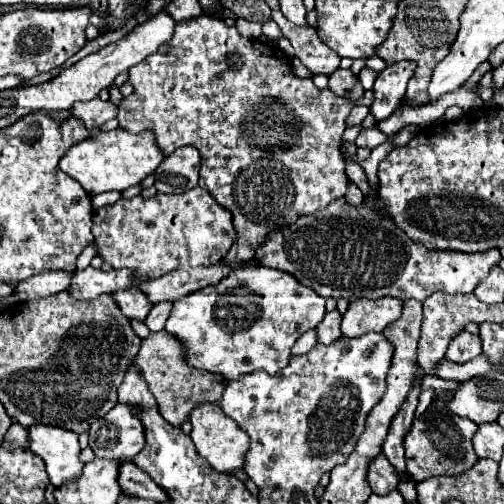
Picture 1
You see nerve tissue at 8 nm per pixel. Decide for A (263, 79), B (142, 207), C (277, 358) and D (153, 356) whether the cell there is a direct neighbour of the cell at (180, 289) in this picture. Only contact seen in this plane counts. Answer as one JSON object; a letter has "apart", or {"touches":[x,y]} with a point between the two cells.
{"A":{"touches":[226,265]},"B":{"touches":[181,265]},"C":{"touches":[206,286]},"D":"apart"}

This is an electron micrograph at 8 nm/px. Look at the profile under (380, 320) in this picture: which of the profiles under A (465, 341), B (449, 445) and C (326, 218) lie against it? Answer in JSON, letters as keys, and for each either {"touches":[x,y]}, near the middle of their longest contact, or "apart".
{"A":"apart","B":"apart","C":{"touches":[379,298]}}

